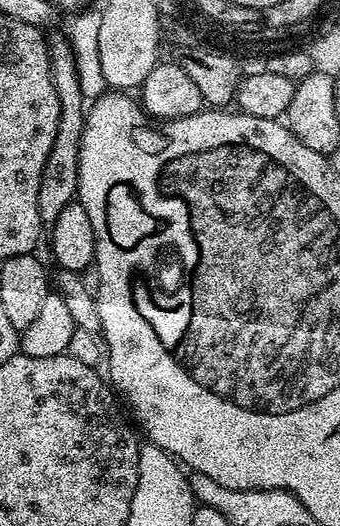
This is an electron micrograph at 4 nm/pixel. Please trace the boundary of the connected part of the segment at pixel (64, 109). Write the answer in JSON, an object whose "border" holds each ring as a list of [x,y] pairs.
{"border":[[[64,36],[57,37],[48,42],[49,46],[49,66],[53,76],[53,86],[59,95],[59,127],[55,131],[55,143],[51,147],[51,155],[47,155],[47,163],[43,167],[43,175],[39,183],[39,199],[37,200],[37,210],[41,216],[42,226],[52,227],[55,219],[59,219],[59,211],[72,203],[77,195],[77,175],[79,173],[79,147],[81,146],[81,136],[85,126],[86,110],[83,106],[86,104],[86,97],[79,91],[79,77],[75,71],[75,59],[73,58],[73,48],[70,47],[68,40]]]}

